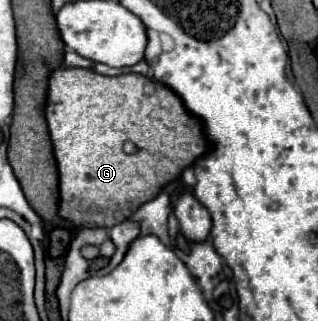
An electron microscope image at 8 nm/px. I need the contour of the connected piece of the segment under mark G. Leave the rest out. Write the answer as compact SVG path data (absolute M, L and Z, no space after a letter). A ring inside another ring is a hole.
M55 69L49 75L49 89L47 89L47 105L45 105L45 117L49 123L49 133L51 133L51 143L53 143L53 155L57 159L57 171L59 171L59 215L73 221L79 227L103 227L109 229L117 223L121 223L123 219L129 219L143 203L151 201L153 197L159 195L159 191L163 189L163 185L171 183L173 179L177 179L181 175L181 171L189 165L195 163L195 159L199 159L203 153L209 151L209 143L203 135L203 125L197 117L193 117L191 113L187 113L187 109L183 107L181 99L165 85L151 81L143 75L137 73L129 73L129 75L117 75L117 77L105 77L99 75L91 69ZM131 141L137 147L137 153L127 155L123 151L123 143Z

